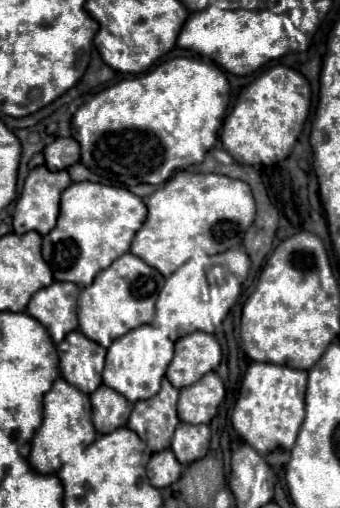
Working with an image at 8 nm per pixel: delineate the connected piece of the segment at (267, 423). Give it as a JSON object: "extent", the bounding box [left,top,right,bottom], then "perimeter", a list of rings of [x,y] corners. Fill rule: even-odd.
{"extent":[232,362,308,466],"perimeter":[[[252,362],[244,374],[240,396],[232,412],[232,426],[244,442],[260,452],[270,466],[284,466],[304,420],[304,388],[308,374],[288,366]]]}

